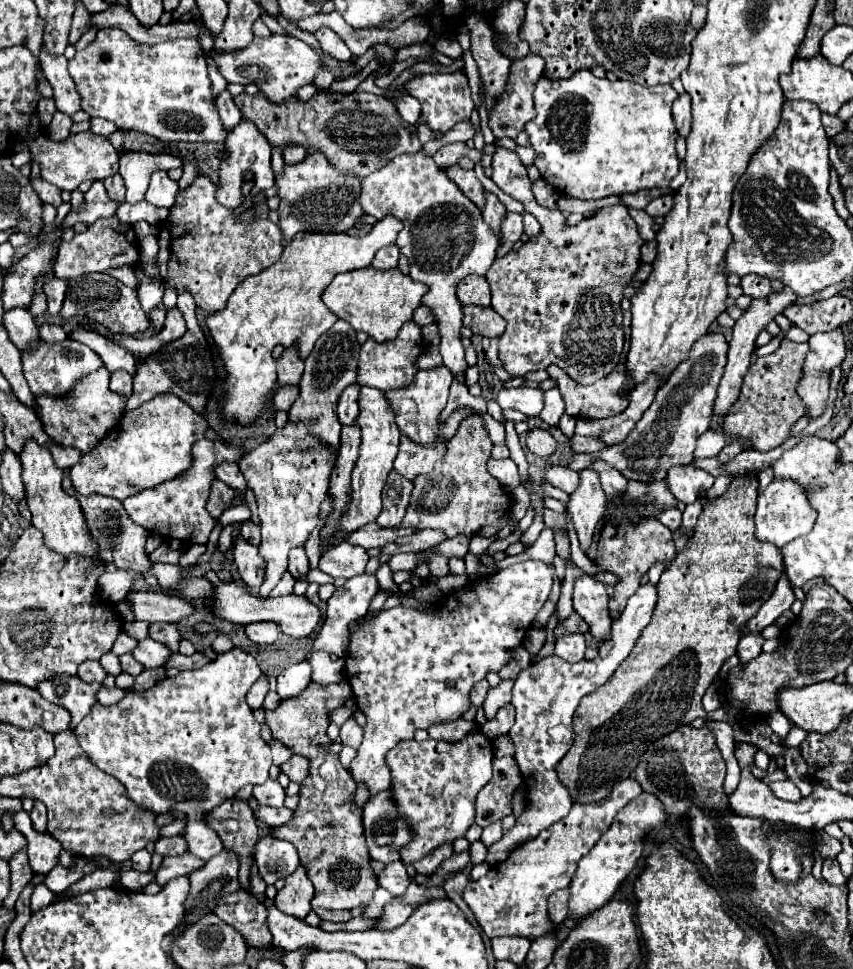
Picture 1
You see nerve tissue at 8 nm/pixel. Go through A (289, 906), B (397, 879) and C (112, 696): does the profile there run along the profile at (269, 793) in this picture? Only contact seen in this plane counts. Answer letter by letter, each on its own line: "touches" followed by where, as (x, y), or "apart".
A: apart
B: apart
C: apart

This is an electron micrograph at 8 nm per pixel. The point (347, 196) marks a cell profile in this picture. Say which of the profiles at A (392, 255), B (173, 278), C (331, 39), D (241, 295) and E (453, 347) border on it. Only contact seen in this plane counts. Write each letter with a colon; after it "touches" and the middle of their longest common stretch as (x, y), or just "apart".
A: apart
B: touches (281, 233)
C: apart
D: touches (316, 231)
E: touches (358, 197)

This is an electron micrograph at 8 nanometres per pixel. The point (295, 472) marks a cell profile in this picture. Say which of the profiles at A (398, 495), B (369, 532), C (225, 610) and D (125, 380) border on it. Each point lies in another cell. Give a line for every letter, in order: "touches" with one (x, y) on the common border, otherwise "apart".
A: apart
B: apart
C: touches (261, 596)
D: apart

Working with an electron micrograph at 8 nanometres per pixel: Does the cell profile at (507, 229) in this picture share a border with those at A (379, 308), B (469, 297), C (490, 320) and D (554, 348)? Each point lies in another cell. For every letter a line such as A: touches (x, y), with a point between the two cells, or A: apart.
A: apart
B: apart
C: apart
D: touches (505, 254)

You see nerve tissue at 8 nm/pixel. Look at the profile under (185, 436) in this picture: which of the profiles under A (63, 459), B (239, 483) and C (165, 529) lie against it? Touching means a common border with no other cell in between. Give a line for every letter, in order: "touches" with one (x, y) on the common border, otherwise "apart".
A: touches (78, 461)
B: apart
C: touches (168, 479)

